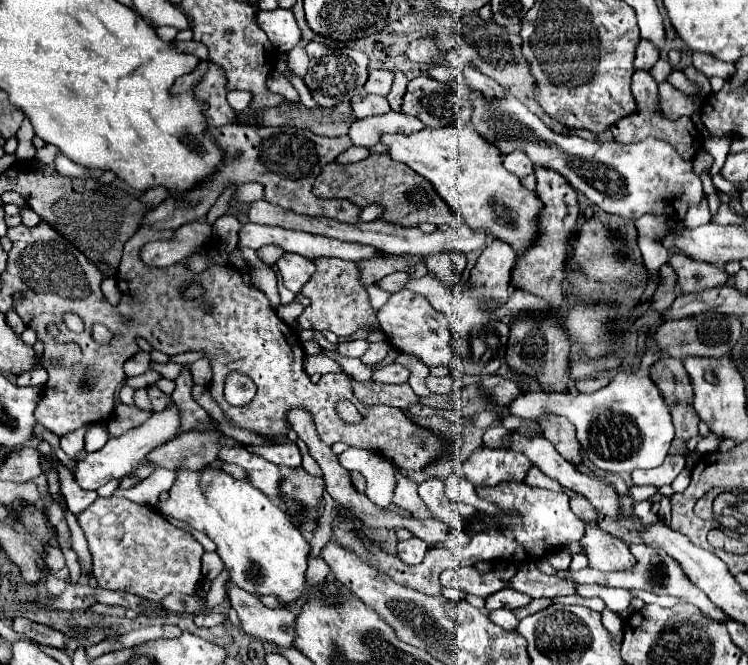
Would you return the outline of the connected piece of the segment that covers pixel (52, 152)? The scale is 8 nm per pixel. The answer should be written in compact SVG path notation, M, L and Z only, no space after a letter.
M45 145L45 147L41 147L41 149L37 149L37 153L35 153L35 159L37 161L41 161L41 163L53 163L53 159L55 159L55 155L59 153L59 149L57 147L53 147L53 145Z

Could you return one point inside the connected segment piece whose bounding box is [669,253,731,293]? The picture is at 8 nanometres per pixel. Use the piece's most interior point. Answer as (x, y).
(693, 275)

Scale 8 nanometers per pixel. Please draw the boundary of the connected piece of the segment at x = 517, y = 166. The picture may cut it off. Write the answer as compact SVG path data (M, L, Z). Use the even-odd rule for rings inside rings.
M513 151L513 153L509 153L509 155L505 155L503 157L503 167L507 169L507 171L511 171L511 173L515 173L517 177L525 177L525 175L531 175L533 173L533 163L531 163L531 159L525 155L525 153L521 153L521 151Z

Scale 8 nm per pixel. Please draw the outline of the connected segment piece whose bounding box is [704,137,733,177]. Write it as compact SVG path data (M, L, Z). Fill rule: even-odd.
M714 137L705 139L704 149L714 158L714 165L709 172L711 177L715 173L718 173L723 167L728 156L732 141L732 137Z

